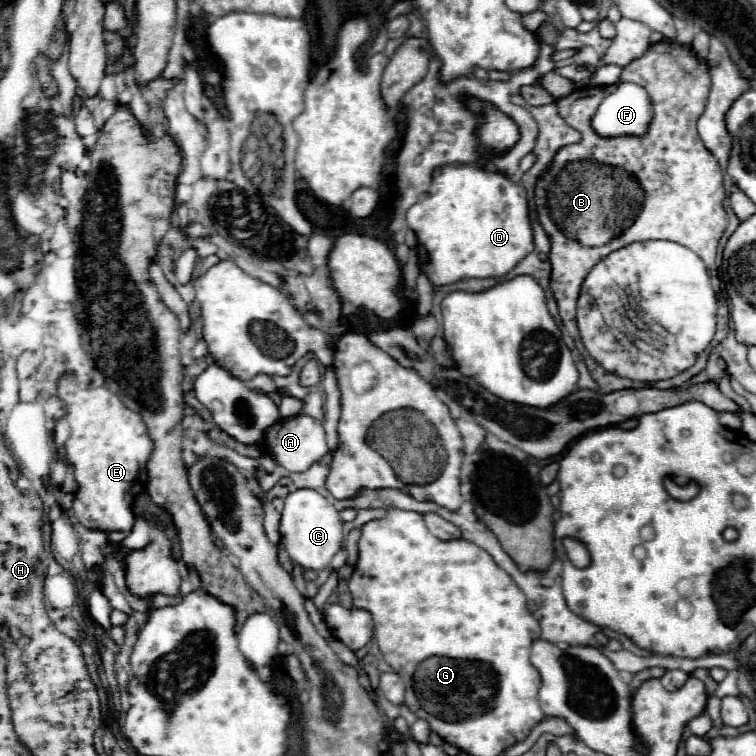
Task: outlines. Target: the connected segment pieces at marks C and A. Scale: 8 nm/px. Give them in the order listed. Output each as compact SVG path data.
M295 490L285 498L285 508L281 514L281 542L287 548L293 562L311 570L325 570L333 556L341 550L343 542L343 522L335 506L321 496L317 490Z
M297 414L293 418L279 420L275 426L271 426L265 432L265 444L267 444L269 454L275 458L275 462L285 466L289 472L303 472L329 452L323 424L307 414Z

